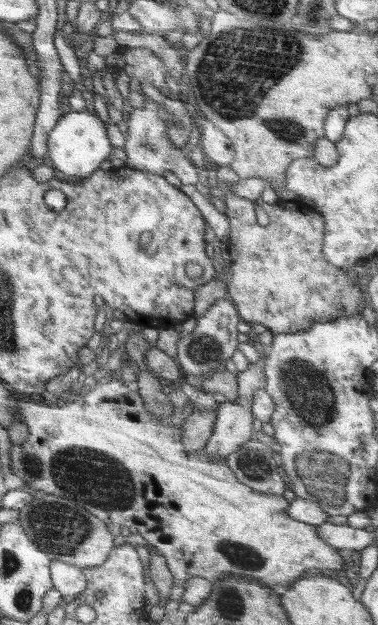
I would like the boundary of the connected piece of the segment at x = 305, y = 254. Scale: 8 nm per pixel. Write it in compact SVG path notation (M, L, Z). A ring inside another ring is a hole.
M226 192L226 217L231 230L228 251L232 259L232 274L228 277L228 293L225 296L239 309L240 317L247 323L261 323L273 334L291 334L303 331L303 325L314 322L329 322L354 314L360 314L358 303L362 301L362 291L348 279L346 271L330 265L324 258L323 237L326 221L305 201L286 200L268 205L261 198L250 202ZM256 209L264 209L269 215L269 223L262 226L256 222Z

